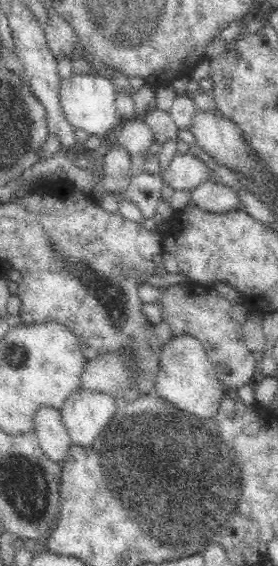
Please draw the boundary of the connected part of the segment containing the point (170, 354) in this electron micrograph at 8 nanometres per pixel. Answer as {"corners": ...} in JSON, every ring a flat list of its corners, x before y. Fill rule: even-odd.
{"corners":[[180,334,173,336,163,347,160,370,155,382,157,395,183,413,201,419,212,418,220,401,226,397,226,388,220,382,202,343,191,334]]}

